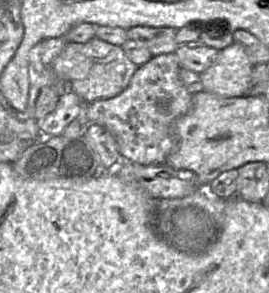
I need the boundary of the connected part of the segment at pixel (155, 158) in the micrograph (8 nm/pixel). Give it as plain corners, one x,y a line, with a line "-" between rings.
174,52
152,57
150,61
138,67
124,91
113,98
86,104
82,116
87,124
99,124
114,136
122,159
141,165
164,164
173,147
172,124
177,118
185,115
192,104
192,94
179,77
180,68

